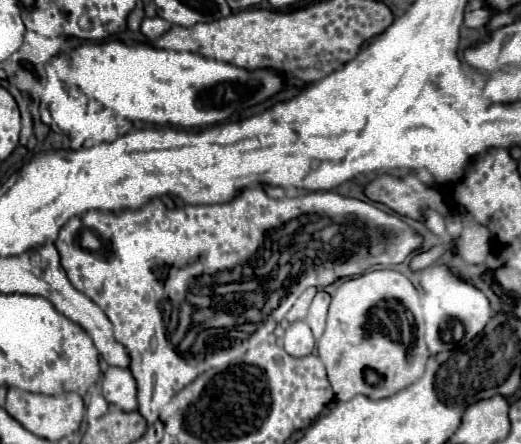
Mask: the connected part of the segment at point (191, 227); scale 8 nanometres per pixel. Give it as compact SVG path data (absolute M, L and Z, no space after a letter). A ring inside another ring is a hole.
M254 186L246 188L238 200L230 200L230 204L184 204L180 208L168 208L158 198L142 208L126 208L126 212L116 214L82 212L82 216L74 216L62 226L54 244L72 286L98 304L112 322L114 338L130 356L130 372L138 384L138 410L148 424L154 424L160 408L198 374L226 366L244 354L252 342L266 340L296 298L308 286L316 286L316 276L328 272L324 276L328 282L340 270L342 274L354 276L370 266L400 264L422 244L422 238L414 234L405 218L387 207L378 208L374 202L358 202L334 192L312 192L298 198L274 200L264 188Z

